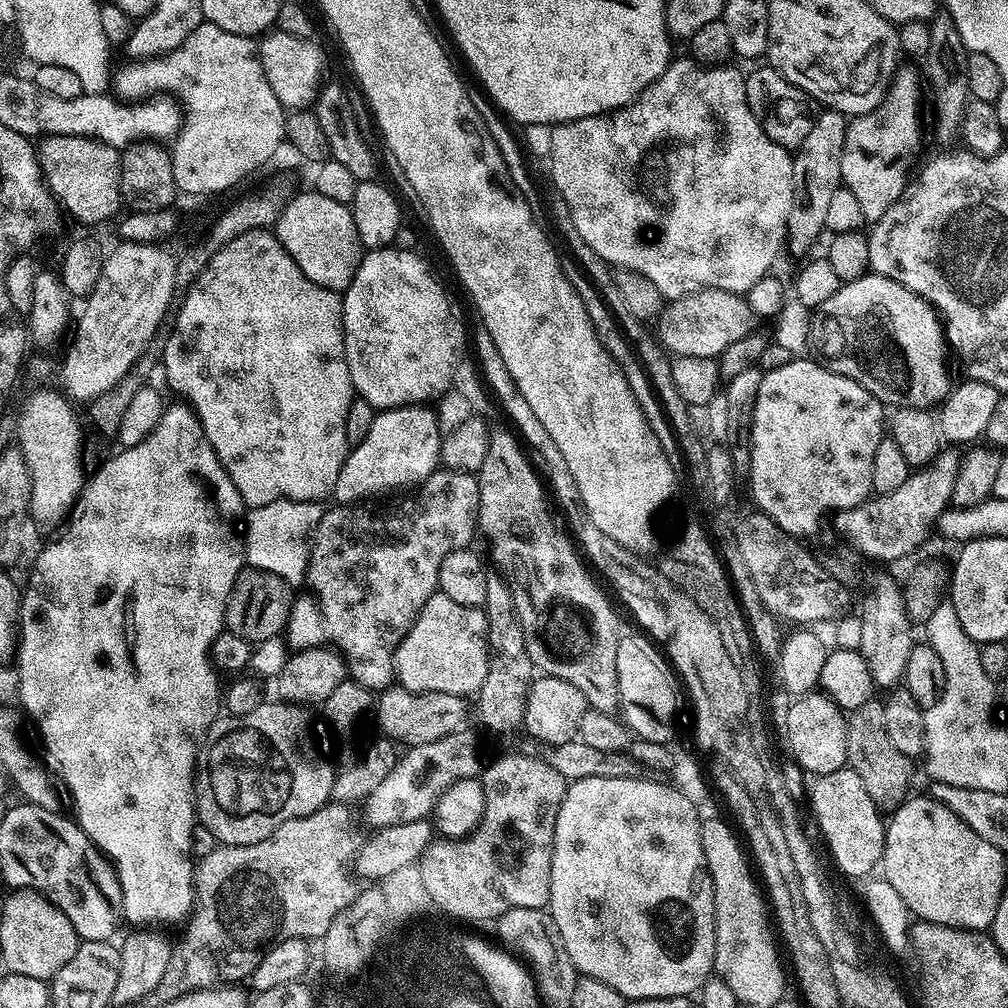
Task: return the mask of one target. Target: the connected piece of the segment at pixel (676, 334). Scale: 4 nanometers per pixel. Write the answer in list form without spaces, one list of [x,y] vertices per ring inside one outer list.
[[[707,288],[673,299],[661,313],[658,336],[661,345],[673,355],[715,359],[726,350],[726,346],[750,335],[752,323],[752,311],[741,293]]]

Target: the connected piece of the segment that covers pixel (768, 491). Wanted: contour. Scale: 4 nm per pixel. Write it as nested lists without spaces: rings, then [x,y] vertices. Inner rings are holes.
[[[793,358],[790,362],[786,362],[786,366],[764,373],[762,386],[758,389],[758,398],[754,402],[750,459],[746,465],[748,476],[752,479],[752,496],[756,499],[755,507],[768,515],[782,530],[797,538],[805,538],[804,536],[810,535],[819,526],[820,515],[823,512],[832,514],[837,510],[853,508],[873,495],[874,454],[878,450],[878,442],[885,439],[886,436],[886,408],[880,403],[879,398],[870,394],[870,390],[866,390],[866,386],[862,386],[842,374],[831,372],[829,368],[824,367],[823,363],[817,362],[815,359],[812,360]]]

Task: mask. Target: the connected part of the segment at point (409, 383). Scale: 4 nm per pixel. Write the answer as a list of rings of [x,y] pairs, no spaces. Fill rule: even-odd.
[[[395,246],[365,251],[364,257],[360,259],[358,270],[354,274],[354,282],[350,282],[350,286],[342,294],[344,301],[344,357],[346,366],[350,370],[352,386],[359,399],[370,402],[370,406],[377,410],[411,408],[438,401],[445,392],[453,387],[452,379],[456,376],[456,367],[459,366],[460,355],[464,352],[464,328],[460,325],[459,318],[452,313],[452,304],[448,301],[443,286],[436,281],[435,274],[428,269],[427,262],[418,253],[419,251],[416,250],[402,250]]]

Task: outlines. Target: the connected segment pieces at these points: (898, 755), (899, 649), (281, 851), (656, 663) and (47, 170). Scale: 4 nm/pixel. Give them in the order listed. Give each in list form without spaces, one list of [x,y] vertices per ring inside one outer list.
[[[879,699],[867,700],[862,706],[847,713],[848,743],[847,767],[852,768],[862,778],[866,785],[866,794],[875,802],[881,810],[895,810],[909,799],[908,787],[912,784],[913,757],[902,754],[894,742],[890,742],[890,734],[886,734],[886,714],[883,703]]]
[[[892,576],[874,577],[860,604],[858,615],[862,622],[862,642],[858,650],[862,658],[866,658],[866,666],[870,666],[872,683],[877,689],[891,690],[904,679],[906,662],[910,659],[910,650],[914,643],[914,623],[907,614],[904,593],[898,580],[896,584]]]
[[[329,802],[302,820],[282,822],[282,826],[278,826],[278,830],[262,842],[254,842],[250,846],[218,846],[210,854],[199,857],[192,878],[194,907],[183,925],[185,928],[180,941],[175,941],[170,964],[152,991],[151,1003],[163,1006],[188,992],[211,988],[217,982],[232,986],[247,981],[258,962],[266,958],[276,942],[286,942],[290,938],[319,941],[326,930],[330,930],[330,922],[352,901],[354,895],[354,887],[344,869],[348,859],[351,856],[353,859],[358,852],[358,839],[348,812],[351,811],[345,805]]]
[[[624,634],[621,635],[618,642],[616,669],[618,670],[618,690],[620,691],[619,711],[622,713],[624,723],[628,725],[629,733],[635,734],[642,740],[668,744],[671,736],[676,732],[676,684],[678,688],[678,680],[663,651],[647,635],[639,635]]]
[[[45,135],[38,144],[40,171],[44,173],[44,183],[56,197],[61,209],[68,211],[84,224],[100,224],[108,220],[119,208],[120,199],[120,158],[121,149],[104,144],[90,136],[51,136]]]

